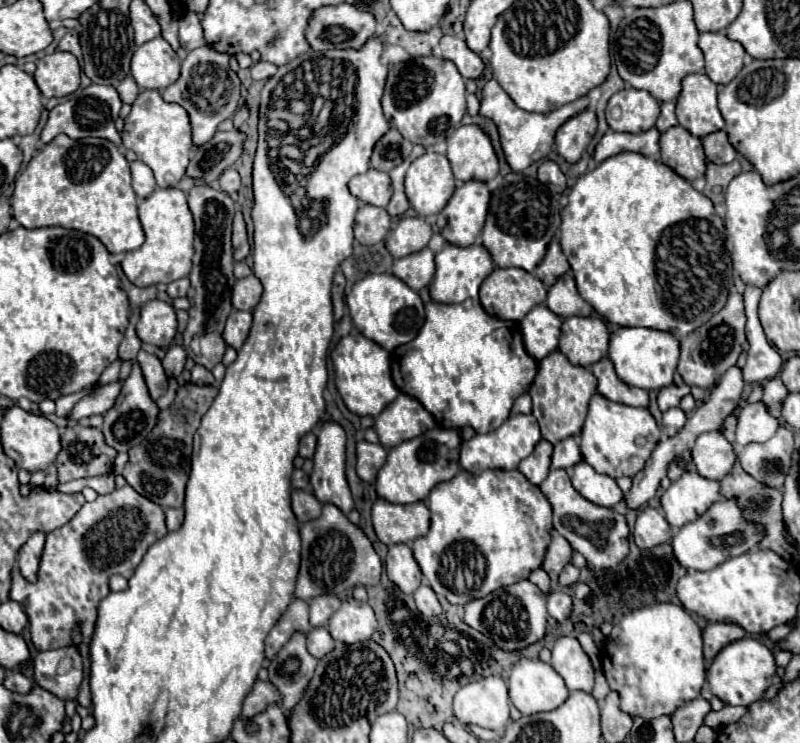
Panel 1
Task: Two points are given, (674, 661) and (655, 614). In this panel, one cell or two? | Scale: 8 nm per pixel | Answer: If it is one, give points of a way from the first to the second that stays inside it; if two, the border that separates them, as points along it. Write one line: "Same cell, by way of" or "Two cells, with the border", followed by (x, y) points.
Same cell, by way of (663, 638)

